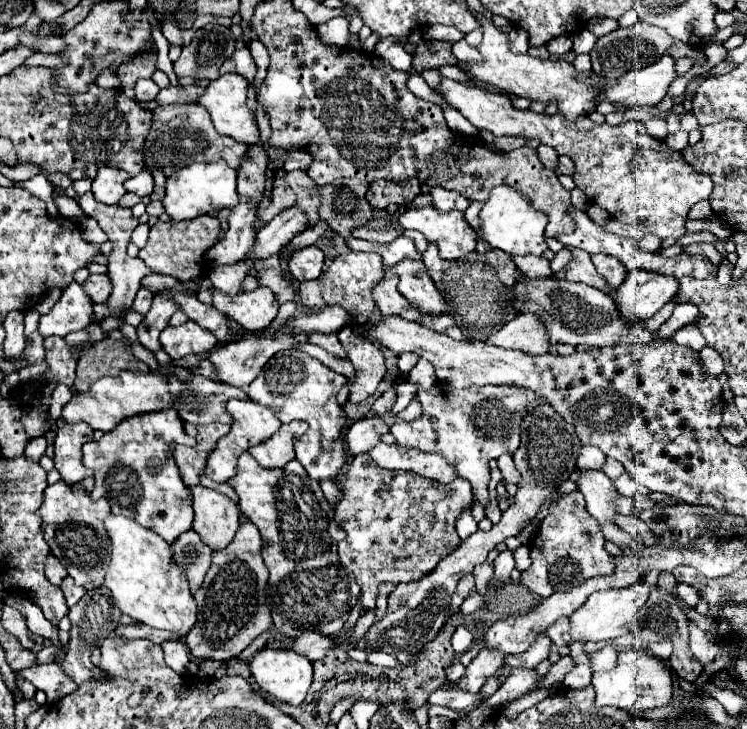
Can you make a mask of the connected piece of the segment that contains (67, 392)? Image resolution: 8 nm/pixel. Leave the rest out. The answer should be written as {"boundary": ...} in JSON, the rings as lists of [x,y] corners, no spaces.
{"boundary":[[[64,384],[57,385],[51,397],[49,418],[46,424],[46,428],[49,428],[56,424],[57,420],[61,417],[63,405],[69,402],[72,396],[73,393],[68,386]]]}

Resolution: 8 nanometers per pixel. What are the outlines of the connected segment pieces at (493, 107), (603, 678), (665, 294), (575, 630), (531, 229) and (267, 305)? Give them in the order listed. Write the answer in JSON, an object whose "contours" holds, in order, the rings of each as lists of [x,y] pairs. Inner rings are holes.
{"contours":[[[[441,77],[439,89],[435,89],[443,101],[469,119],[479,131],[491,131],[501,135],[523,135],[527,139],[541,139],[541,143],[553,147],[559,155],[567,155],[575,163],[573,179],[577,187],[589,197],[589,201],[601,205],[611,217],[623,223],[635,223],[649,227],[649,233],[665,239],[679,239],[687,233],[685,221],[689,209],[711,195],[713,183],[707,175],[697,175],[683,161],[681,153],[671,151],[665,141],[647,133],[641,121],[625,121],[617,127],[607,123],[597,125],[589,117],[577,117],[575,121],[555,113],[517,111],[509,97],[503,93],[483,91],[475,85],[465,85],[447,77]]],[[[633,647],[619,651],[619,661],[615,669],[593,673],[591,685],[595,687],[597,693],[595,697],[597,705],[613,705],[625,711],[655,709],[669,705],[673,701],[673,677],[669,665],[655,655]]],[[[636,269],[627,273],[627,279],[621,283],[613,299],[621,319],[635,325],[651,319],[675,293],[677,281],[673,277]]],[[[643,577],[637,579],[637,583],[633,583],[631,587],[625,587],[625,589],[619,589],[619,591],[609,589],[609,591],[593,593],[591,599],[587,599],[585,605],[579,607],[569,617],[571,643],[575,643],[575,641],[579,641],[579,643],[599,643],[599,641],[615,639],[619,635],[629,633],[629,623],[633,623],[637,611],[641,609],[641,605],[645,605],[647,597],[649,597],[649,591],[643,587]]],[[[499,185],[491,189],[489,199],[483,203],[483,209],[479,213],[479,219],[481,219],[481,227],[477,233],[495,249],[501,249],[509,255],[515,255],[515,253],[543,255],[543,251],[547,249],[545,235],[543,235],[547,225],[547,215],[541,211],[535,211],[519,191],[507,185]]],[[[257,287],[255,291],[243,291],[235,299],[225,297],[221,291],[215,289],[213,307],[225,315],[231,315],[243,329],[259,331],[265,329],[277,317],[277,297],[269,287]]]]}

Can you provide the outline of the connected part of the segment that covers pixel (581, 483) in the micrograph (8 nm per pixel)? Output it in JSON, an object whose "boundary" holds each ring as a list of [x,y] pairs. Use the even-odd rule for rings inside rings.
{"boundary":[[[581,471],[577,487],[585,495],[589,515],[593,515],[599,523],[615,523],[615,517],[619,515],[613,503],[613,499],[617,497],[617,489],[603,471]]]}

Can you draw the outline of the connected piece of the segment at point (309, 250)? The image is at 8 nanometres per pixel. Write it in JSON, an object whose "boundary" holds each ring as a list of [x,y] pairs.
{"boundary":[[[315,245],[295,251],[289,259],[289,271],[297,281],[317,279],[323,271],[323,251]]]}

